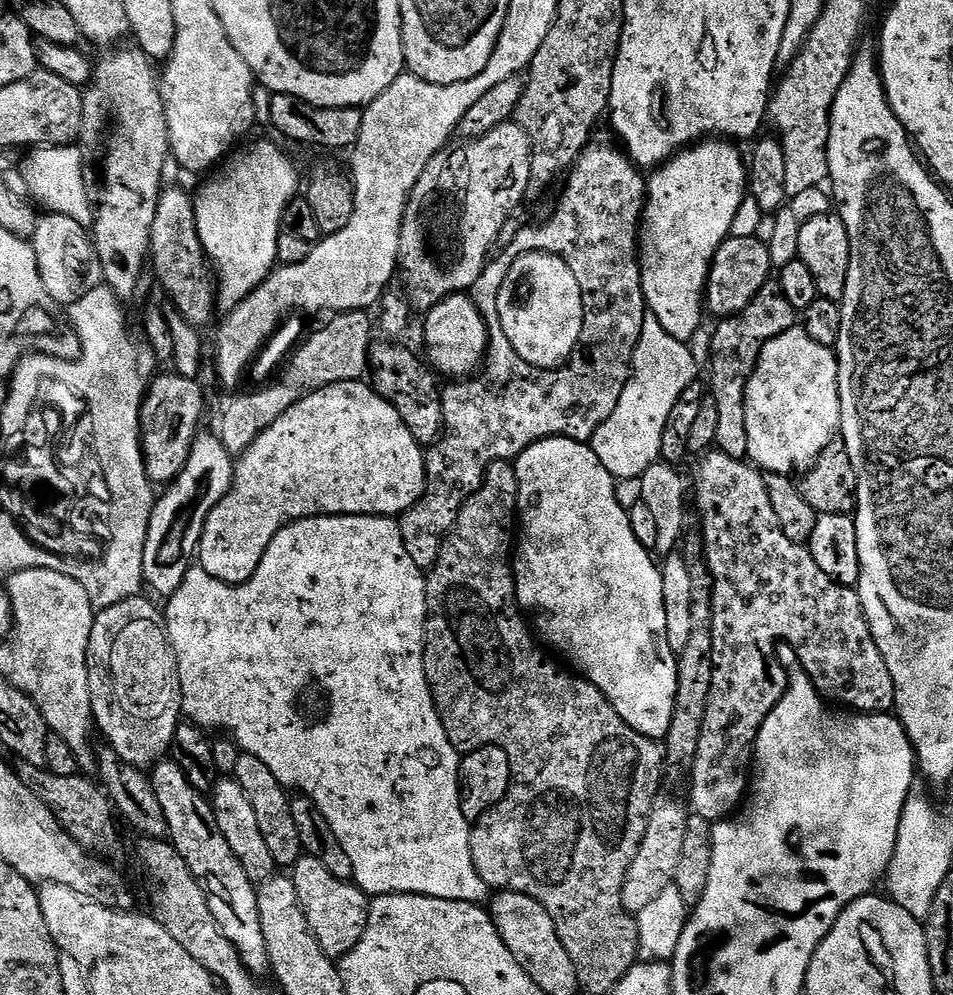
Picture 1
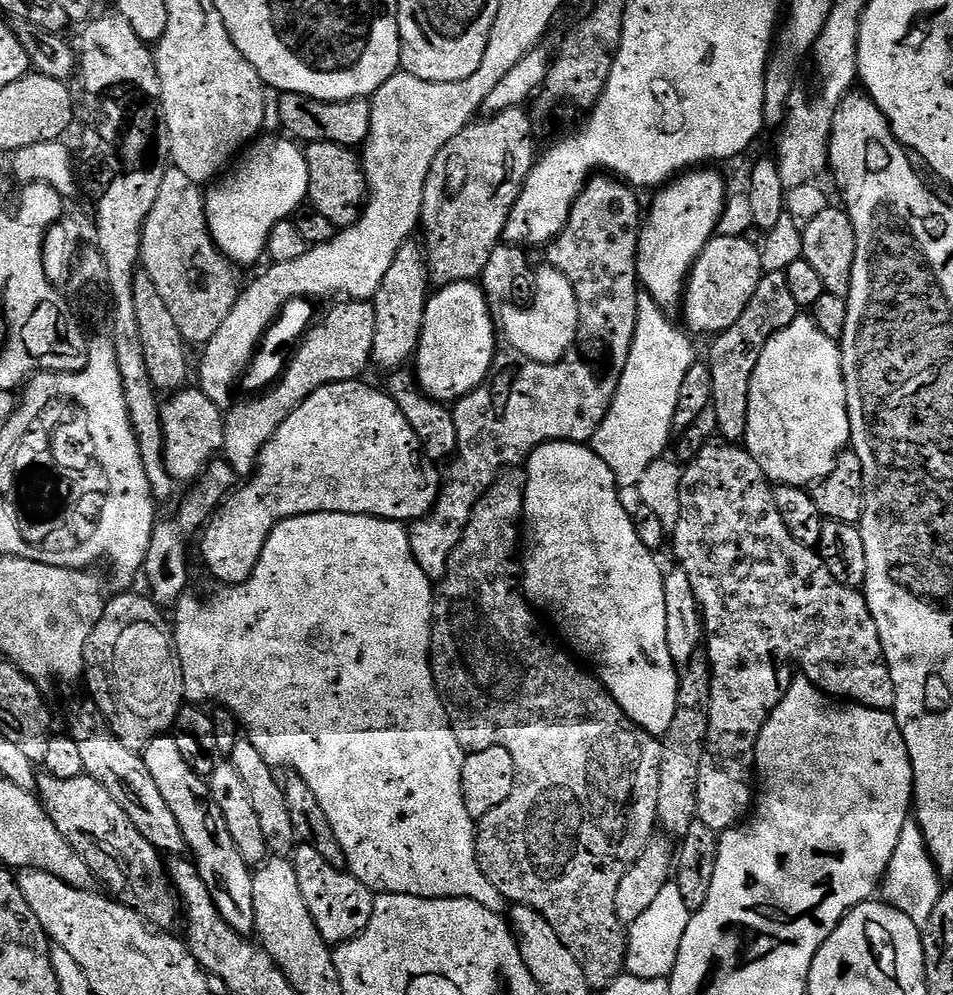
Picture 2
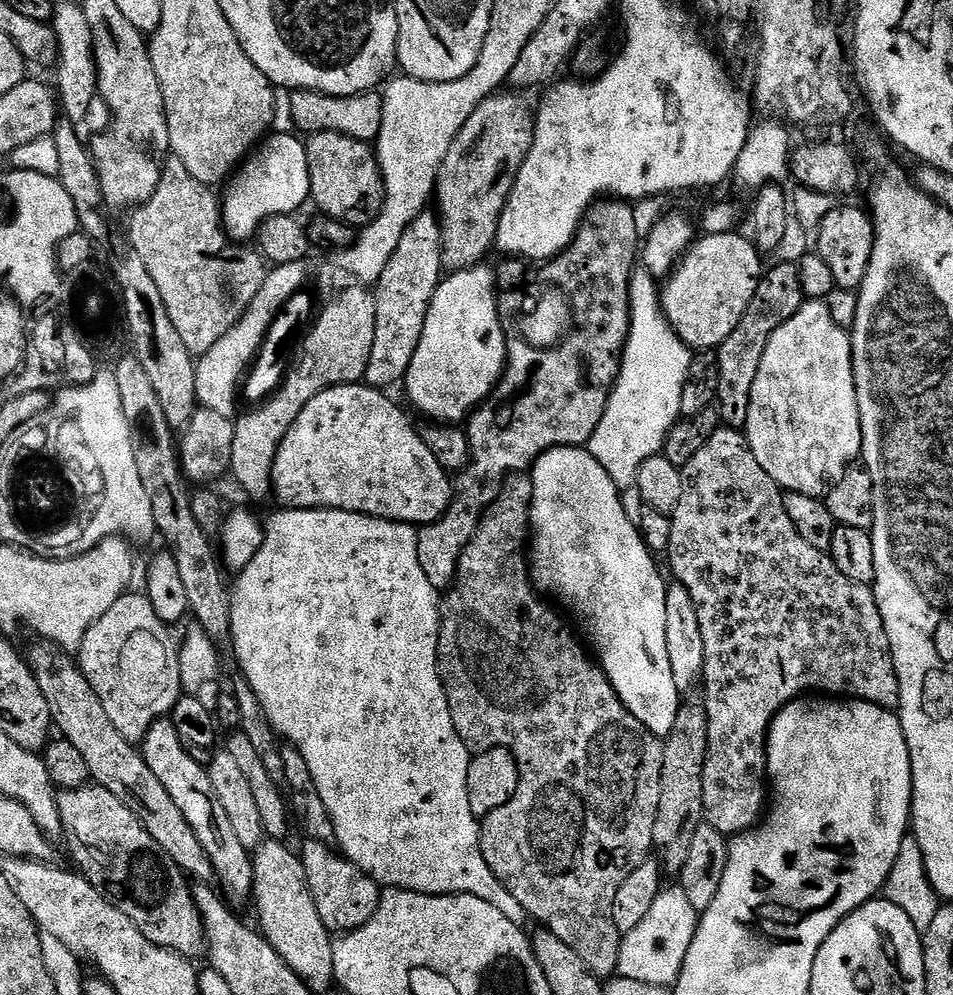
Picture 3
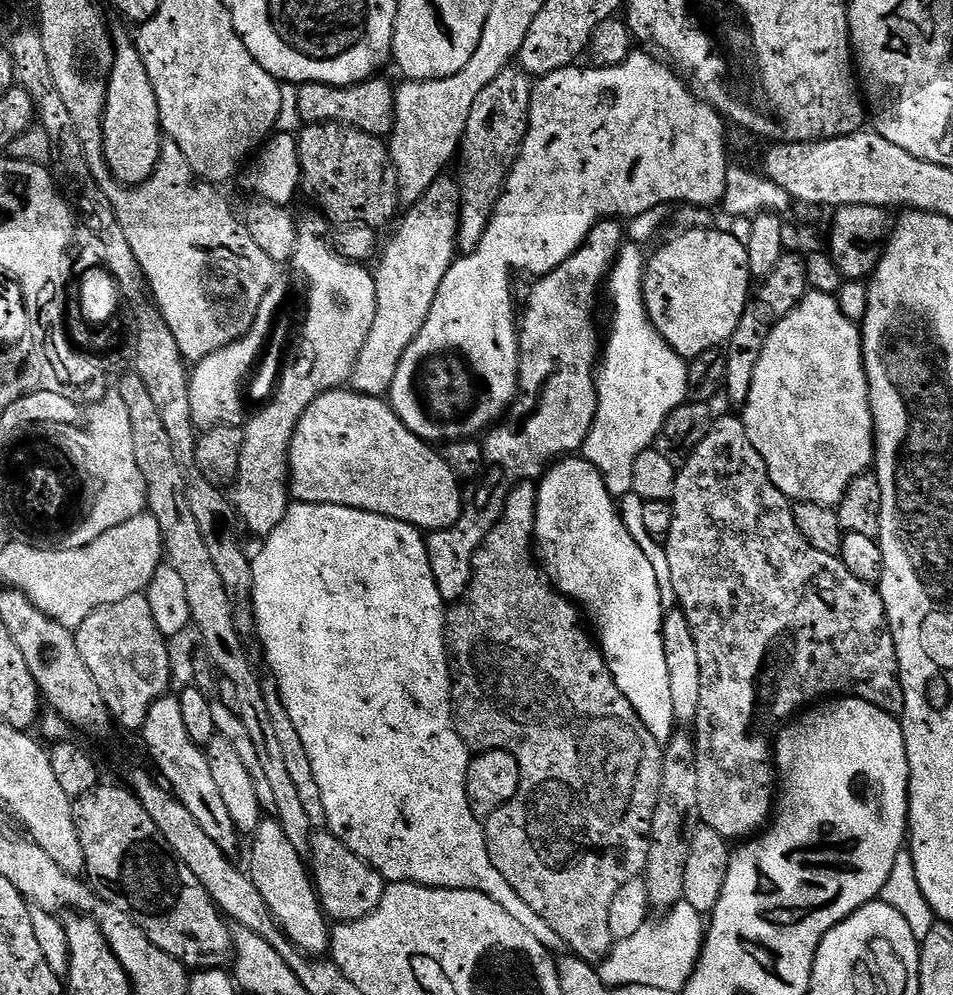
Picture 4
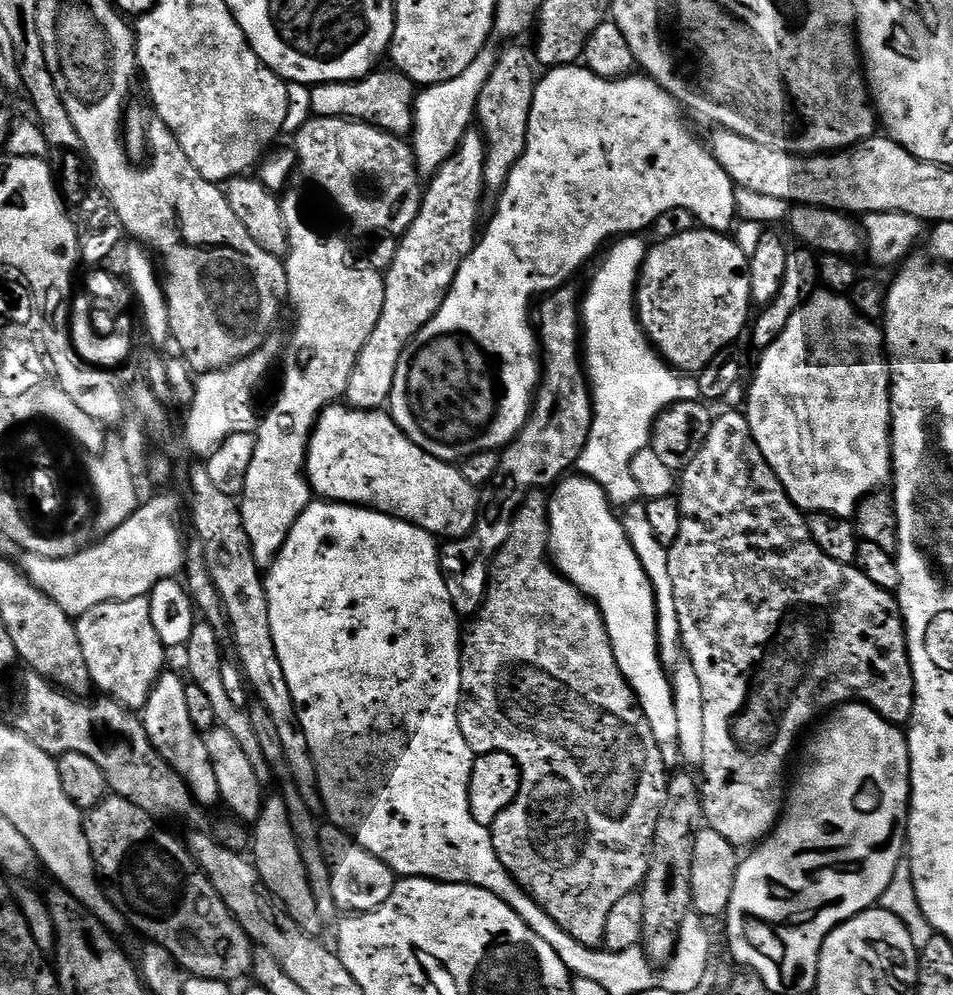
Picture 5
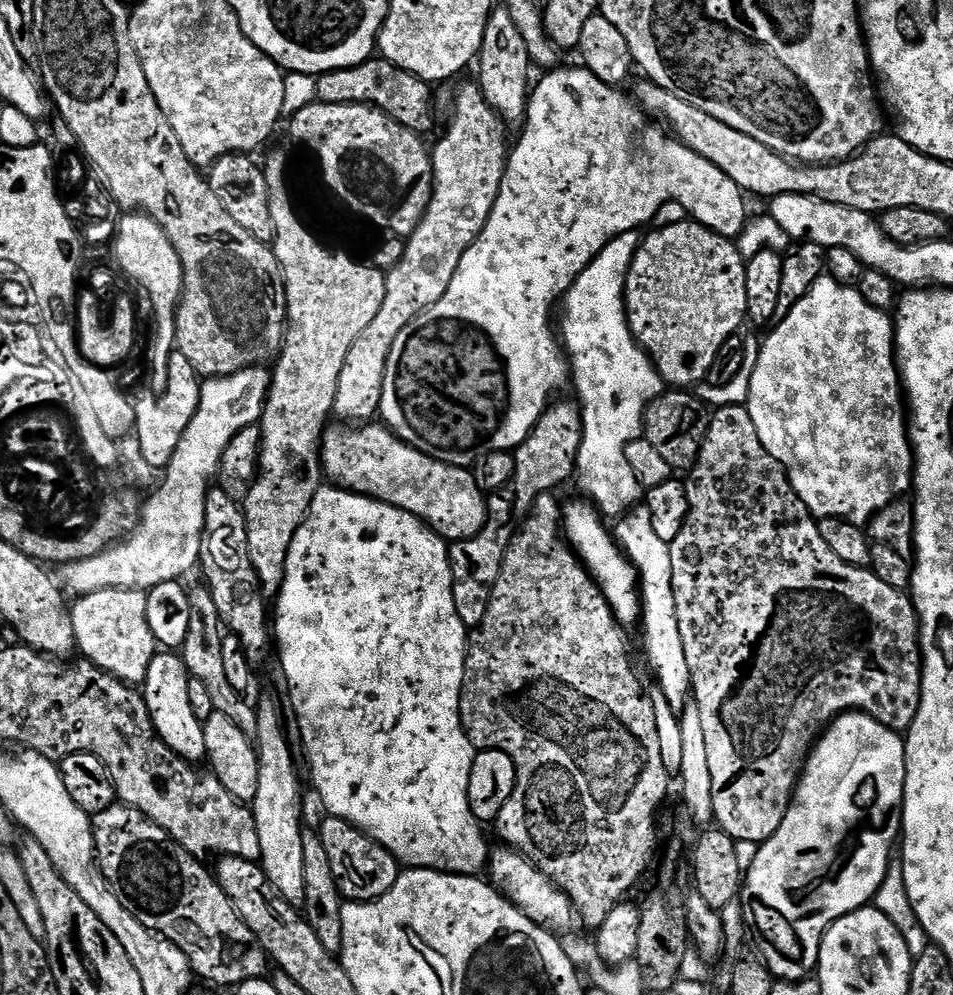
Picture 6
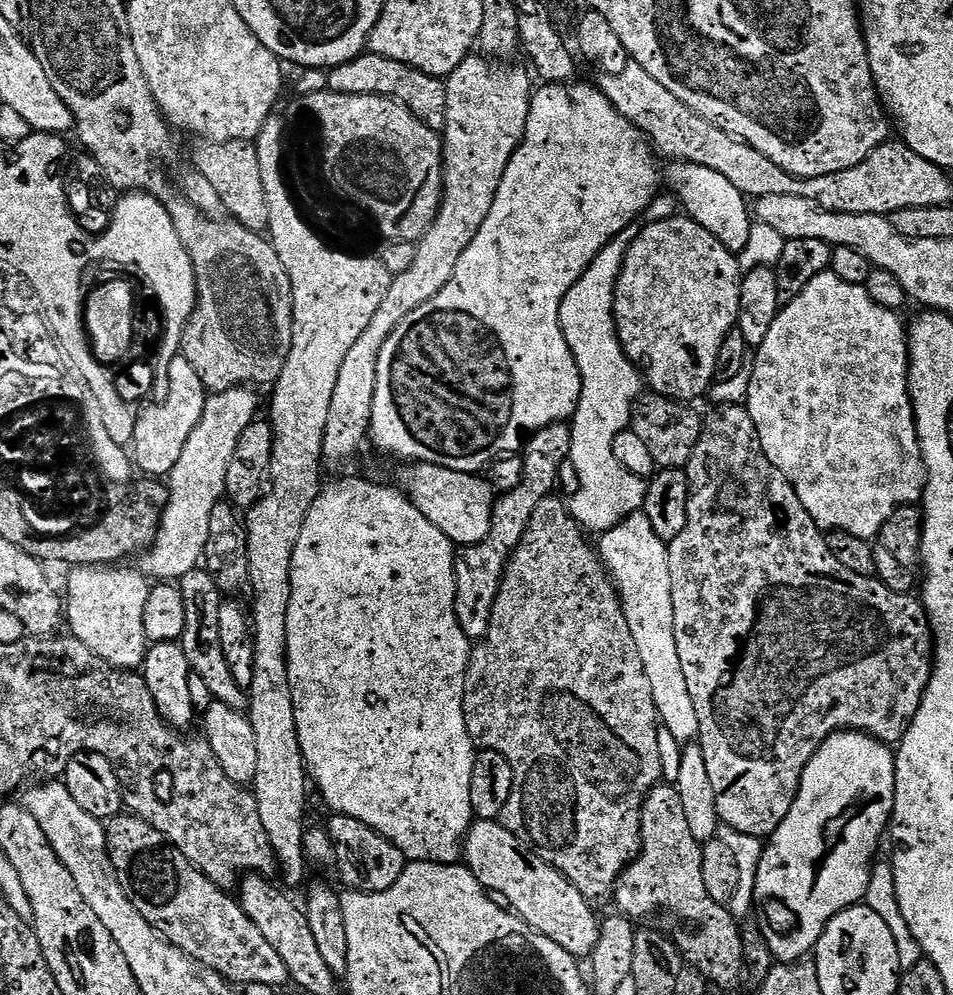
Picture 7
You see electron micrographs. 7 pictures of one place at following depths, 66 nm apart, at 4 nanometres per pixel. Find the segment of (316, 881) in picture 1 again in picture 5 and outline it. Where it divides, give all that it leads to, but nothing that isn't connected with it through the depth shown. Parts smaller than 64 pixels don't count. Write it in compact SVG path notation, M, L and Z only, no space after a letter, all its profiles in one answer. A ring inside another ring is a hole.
M324 822L319 825L319 829L320 841L328 857L330 890L337 909L344 914L355 914L369 912L382 906L382 902L386 902L386 898L390 898L394 890L398 879L396 873L390 870L390 866L386 866L386 862L374 858L370 850L358 844L353 836L349 836L336 824Z

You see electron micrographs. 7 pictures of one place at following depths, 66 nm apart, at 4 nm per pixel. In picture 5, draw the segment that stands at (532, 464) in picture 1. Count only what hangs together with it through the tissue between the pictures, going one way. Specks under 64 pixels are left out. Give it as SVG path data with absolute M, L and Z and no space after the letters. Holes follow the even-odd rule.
M583 474L565 476L548 496L550 560L602 614L618 670L622 670L650 722L654 742L658 742L658 750L662 750L665 765L679 765L682 757L678 717L674 711L672 681L666 675L656 638L656 599L652 583L646 578L646 570L642 570L642 562L638 562L638 554L634 554L634 546L630 546L623 523L612 511L612 501L594 481Z

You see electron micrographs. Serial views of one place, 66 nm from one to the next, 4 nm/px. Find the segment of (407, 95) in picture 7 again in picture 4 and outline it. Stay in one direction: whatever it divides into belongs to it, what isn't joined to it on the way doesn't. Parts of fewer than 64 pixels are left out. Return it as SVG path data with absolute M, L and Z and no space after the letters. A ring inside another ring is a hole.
M381 78L361 84L302 84L297 90L298 114L305 125L345 124L371 136L391 137L396 121L396 88Z

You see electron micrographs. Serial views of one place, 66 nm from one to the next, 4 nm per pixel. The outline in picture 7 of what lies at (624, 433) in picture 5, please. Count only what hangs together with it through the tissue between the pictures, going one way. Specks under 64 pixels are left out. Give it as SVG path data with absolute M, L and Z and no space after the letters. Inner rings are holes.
M633 226L622 230L612 239L608 245L598 253L594 262L590 262L588 269L582 274L578 282L574 282L572 289L566 294L566 298L560 307L560 325L562 334L574 354L574 362L578 362L578 370L582 378L582 394L576 407L576 414L570 421L572 429L572 454L570 457L570 468L576 471L576 480L580 485L576 488L572 500L567 501L568 509L572 517L580 523L580 527L589 533L603 534L614 526L641 511L644 507L644 499L648 493L648 485L645 477L630 474L614 458L614 438L618 438L620 432L625 431L632 423L632 409L642 395L642 373L632 359L624 352L620 345L620 339L616 333L616 314L614 305L616 302L616 279L620 277L620 271L624 265L624 259L632 241L638 238L640 228Z

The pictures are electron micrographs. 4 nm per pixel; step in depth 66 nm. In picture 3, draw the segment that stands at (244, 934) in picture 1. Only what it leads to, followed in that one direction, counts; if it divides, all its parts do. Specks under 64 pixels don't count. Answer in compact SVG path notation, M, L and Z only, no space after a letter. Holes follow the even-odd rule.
M168 718L154 722L154 726L150 726L150 730L142 741L142 751L146 766L154 770L158 782L166 786L166 791L169 792L170 798L174 798L178 810L186 814L190 828L194 830L194 834L198 834L198 842L202 842L202 850L206 850L214 866L216 880L223 895L229 901L244 899L247 901L252 895L252 883L254 882L253 857L250 855L250 850L242 846L238 834L234 834L234 825L226 815L222 802L218 802L218 794L214 794L214 786L208 777L207 767L194 762L178 730Z

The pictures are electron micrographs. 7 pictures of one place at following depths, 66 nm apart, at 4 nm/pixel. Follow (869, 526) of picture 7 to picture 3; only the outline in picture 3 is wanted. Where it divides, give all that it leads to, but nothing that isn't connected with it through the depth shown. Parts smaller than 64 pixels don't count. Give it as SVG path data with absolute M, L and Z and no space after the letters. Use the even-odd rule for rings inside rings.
M808 300L770 338L754 390L750 394L750 414L746 429L748 445L758 458L758 466L774 478L784 492L823 497L862 456L862 422L858 414L858 394L854 386L852 338L849 329L838 326L823 300Z

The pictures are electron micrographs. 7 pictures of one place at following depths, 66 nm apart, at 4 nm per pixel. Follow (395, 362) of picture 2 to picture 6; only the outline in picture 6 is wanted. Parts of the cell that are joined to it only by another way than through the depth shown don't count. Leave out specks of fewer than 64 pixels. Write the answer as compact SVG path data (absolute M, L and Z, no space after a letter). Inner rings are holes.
M479 83L464 84L457 90L448 129L436 148L434 144L431 149L432 200L422 222L418 222L411 236L407 237L402 258L387 269L382 310L378 310L374 322L362 330L358 342L350 346L348 360L342 365L342 374L338 374L338 394L332 410L344 419L341 421L368 422L379 413L386 362L398 334L450 290L462 254L466 254L478 234L482 234L500 193L510 155L507 131L499 112L486 102Z

